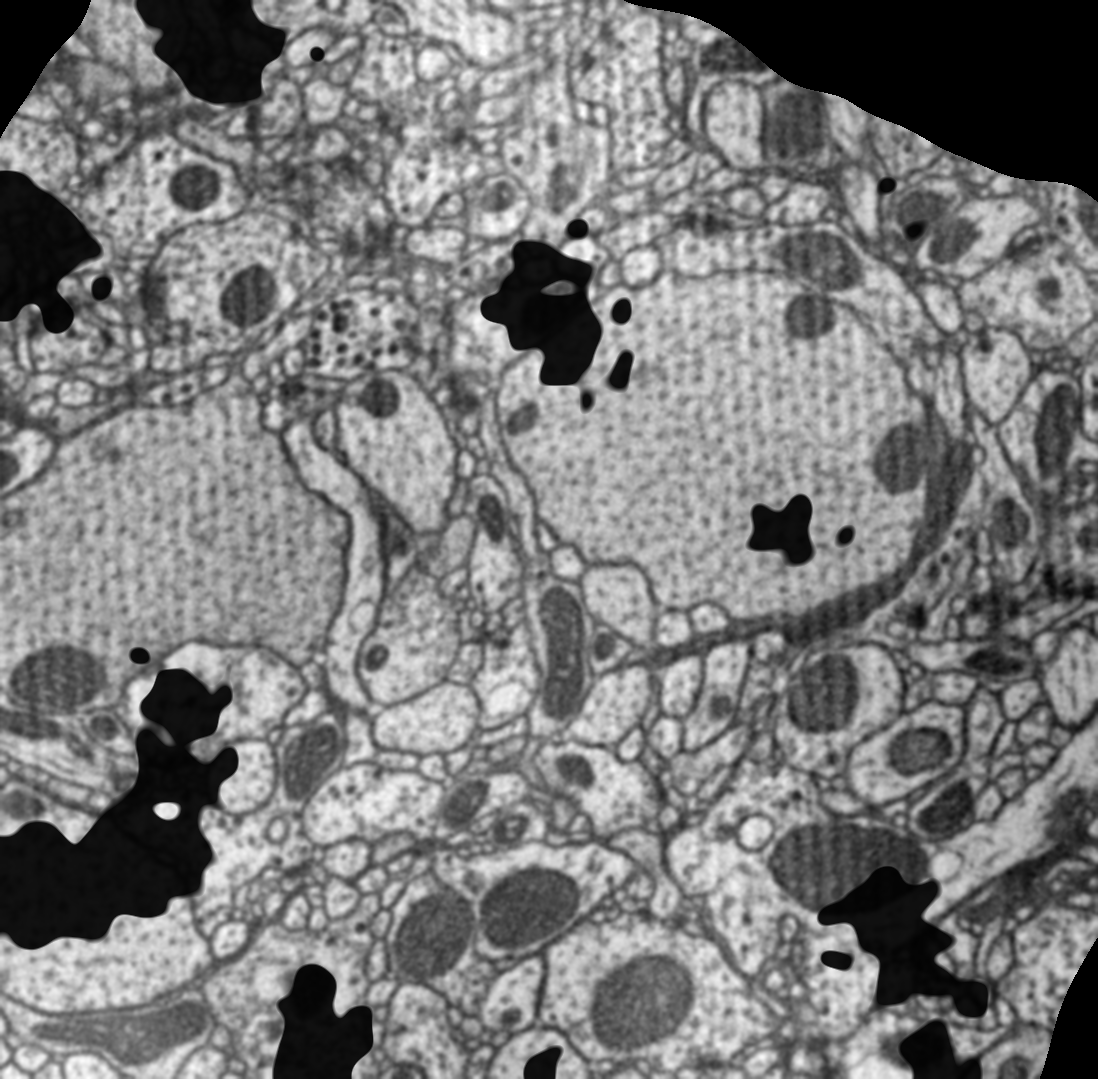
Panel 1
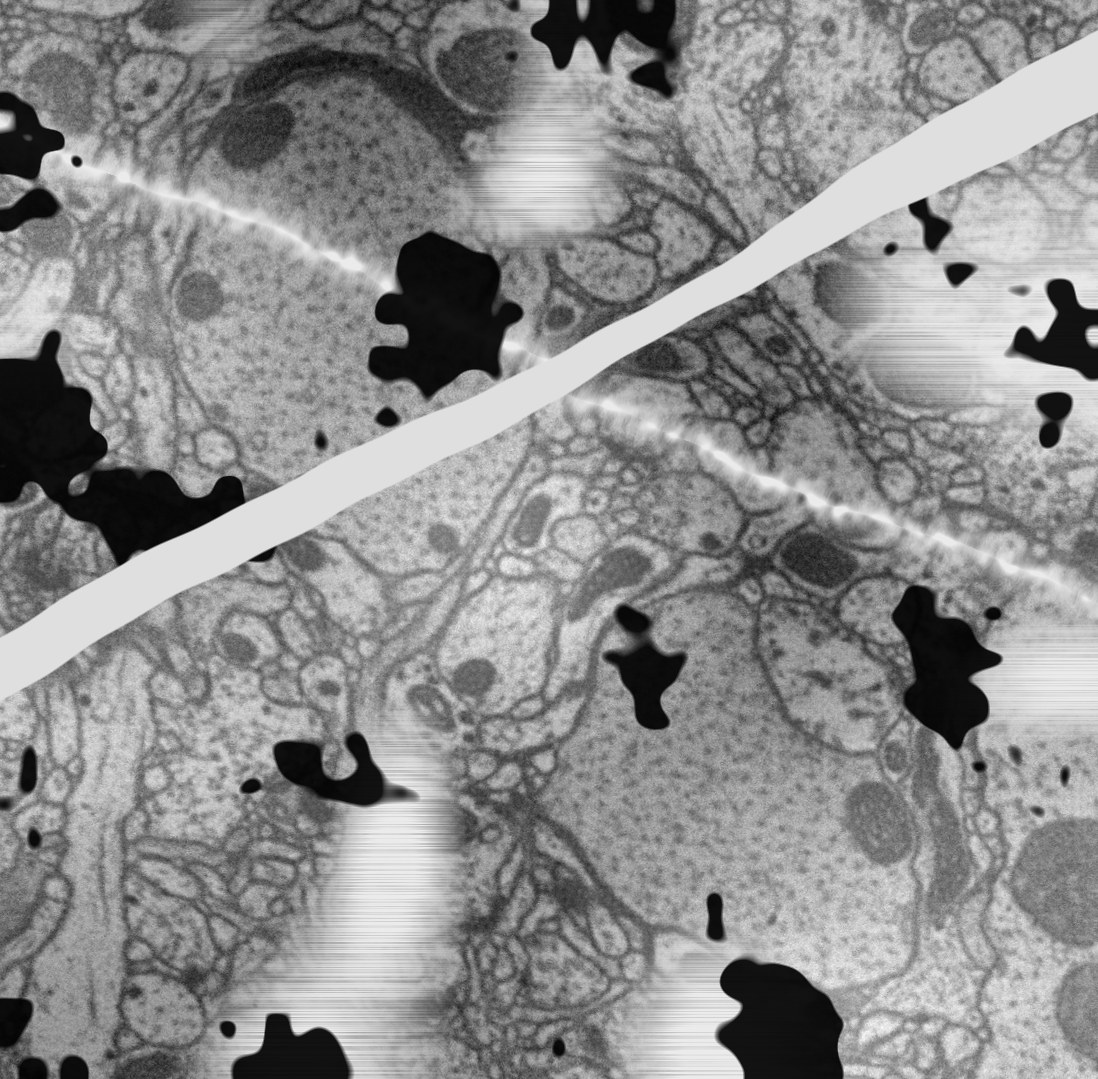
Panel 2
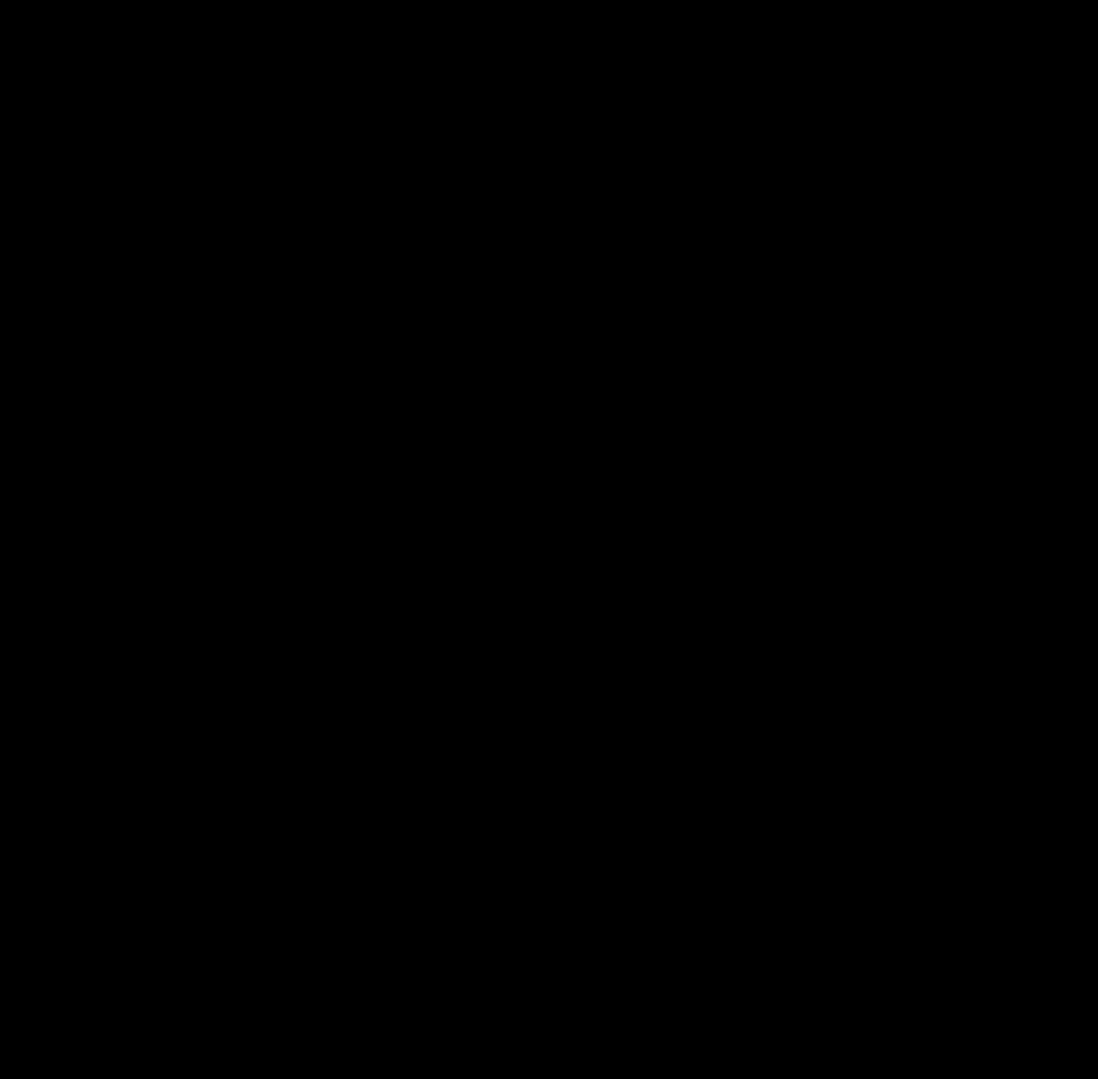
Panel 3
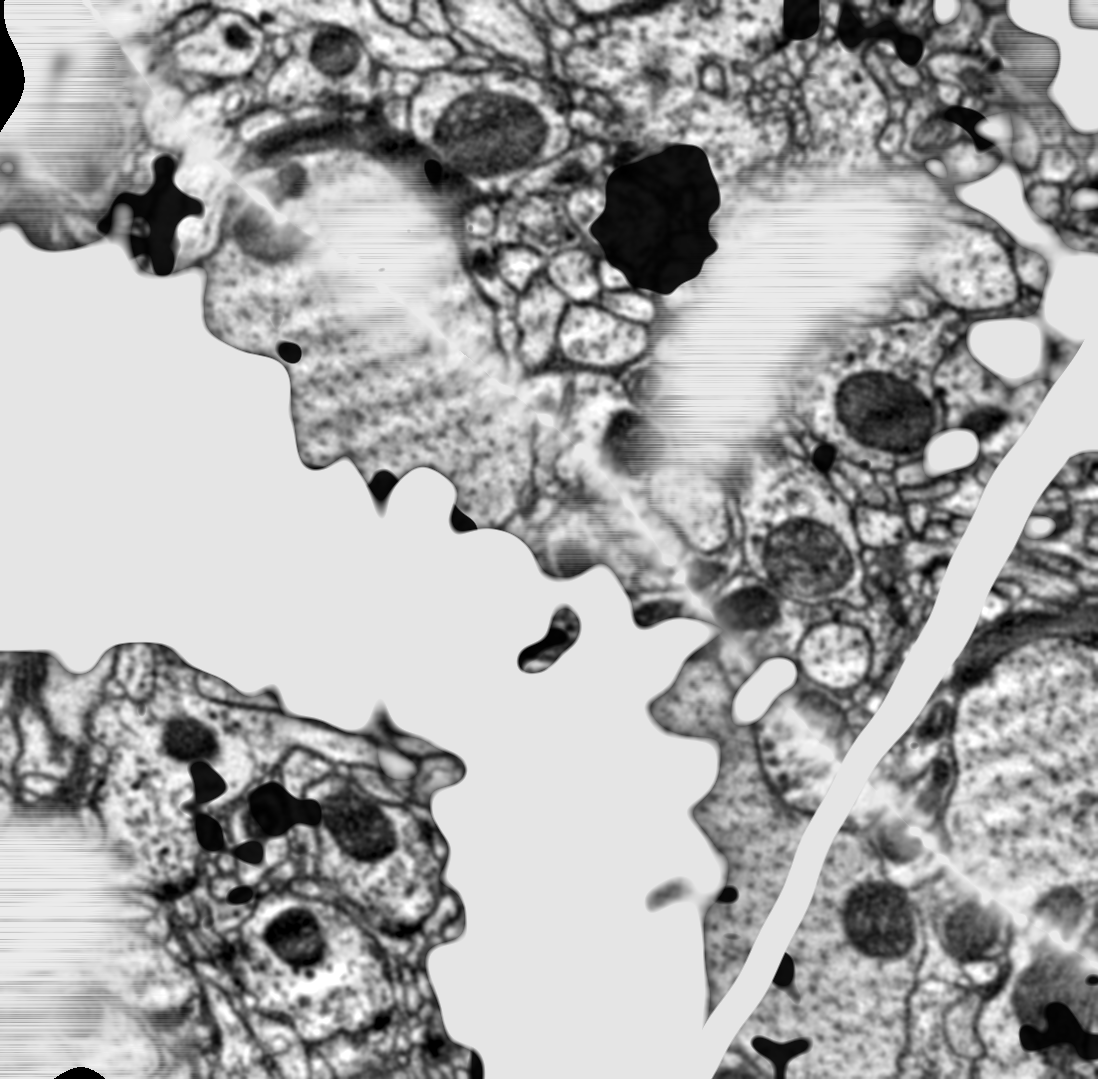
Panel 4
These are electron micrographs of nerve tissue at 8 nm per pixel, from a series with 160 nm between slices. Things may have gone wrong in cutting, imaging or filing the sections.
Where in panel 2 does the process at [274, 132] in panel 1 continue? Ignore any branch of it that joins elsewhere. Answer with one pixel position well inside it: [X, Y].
[282, 872]

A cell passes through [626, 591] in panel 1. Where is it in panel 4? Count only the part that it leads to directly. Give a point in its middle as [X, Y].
[541, 312]

